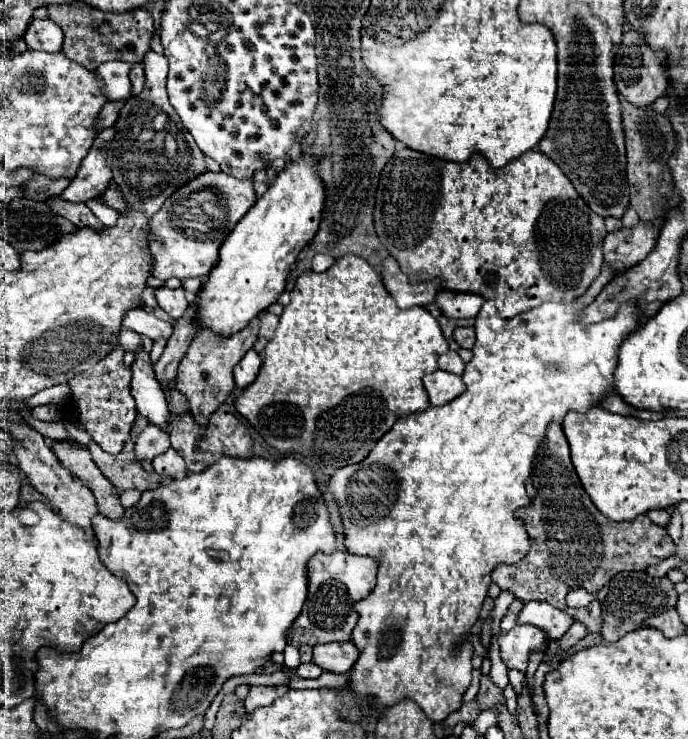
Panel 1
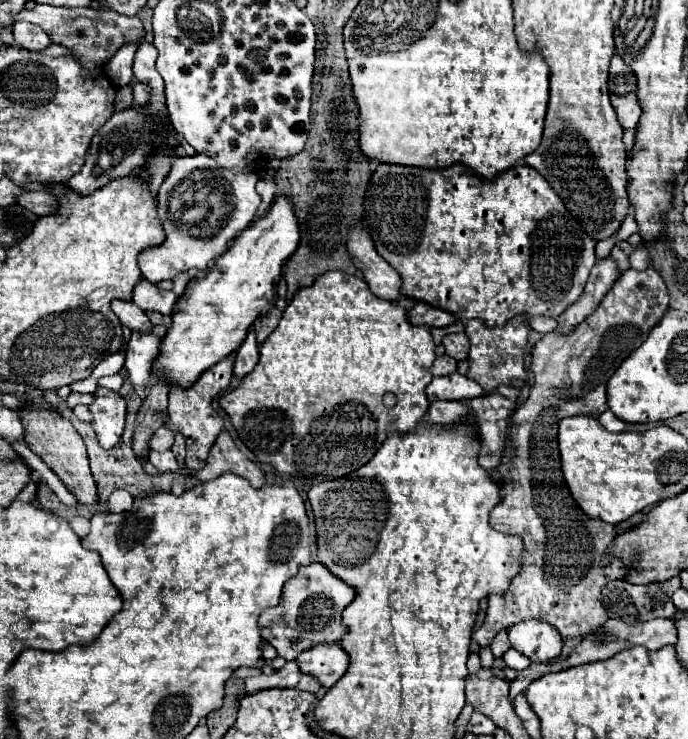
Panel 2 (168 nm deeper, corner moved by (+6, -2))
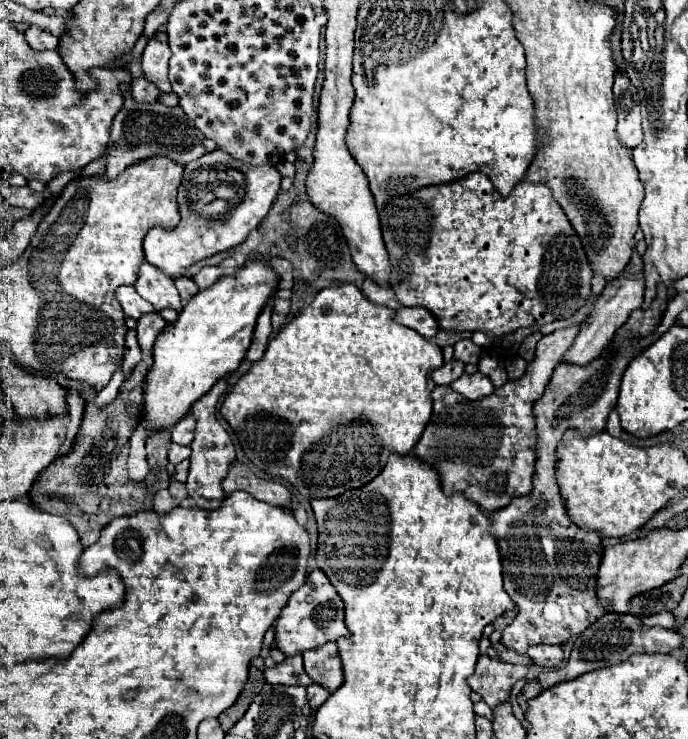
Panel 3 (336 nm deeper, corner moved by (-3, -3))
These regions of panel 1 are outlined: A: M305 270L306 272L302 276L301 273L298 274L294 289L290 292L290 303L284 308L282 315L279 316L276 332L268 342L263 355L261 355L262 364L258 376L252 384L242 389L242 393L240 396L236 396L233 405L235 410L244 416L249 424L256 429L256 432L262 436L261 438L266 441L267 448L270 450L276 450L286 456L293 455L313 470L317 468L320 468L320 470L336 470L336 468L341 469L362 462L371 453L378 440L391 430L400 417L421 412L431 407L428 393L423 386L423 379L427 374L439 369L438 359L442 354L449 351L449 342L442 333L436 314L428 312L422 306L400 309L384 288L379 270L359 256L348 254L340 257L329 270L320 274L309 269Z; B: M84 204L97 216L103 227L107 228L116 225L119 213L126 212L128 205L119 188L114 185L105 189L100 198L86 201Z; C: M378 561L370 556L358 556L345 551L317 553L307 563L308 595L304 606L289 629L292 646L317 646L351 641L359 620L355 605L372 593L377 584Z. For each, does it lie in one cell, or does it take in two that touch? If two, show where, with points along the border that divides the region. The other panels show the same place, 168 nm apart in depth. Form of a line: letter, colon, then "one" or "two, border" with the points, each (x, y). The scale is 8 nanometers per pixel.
A: one
B: two, border (99, 199), (109, 206), (118, 213)
C: one

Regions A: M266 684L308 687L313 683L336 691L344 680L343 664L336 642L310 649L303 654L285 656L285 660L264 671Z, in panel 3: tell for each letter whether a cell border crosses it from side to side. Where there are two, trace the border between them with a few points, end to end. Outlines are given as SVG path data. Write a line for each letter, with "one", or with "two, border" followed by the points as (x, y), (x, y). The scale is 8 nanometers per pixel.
A: two, border (302, 654), (304, 672), (313, 682)

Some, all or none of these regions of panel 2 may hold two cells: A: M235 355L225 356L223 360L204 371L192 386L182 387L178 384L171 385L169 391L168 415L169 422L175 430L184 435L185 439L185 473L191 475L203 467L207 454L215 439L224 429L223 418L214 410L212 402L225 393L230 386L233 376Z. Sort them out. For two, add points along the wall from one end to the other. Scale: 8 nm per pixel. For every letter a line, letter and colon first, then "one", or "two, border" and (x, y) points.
A: one

